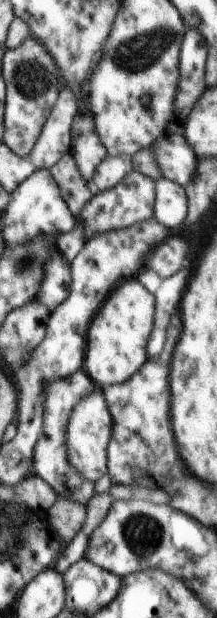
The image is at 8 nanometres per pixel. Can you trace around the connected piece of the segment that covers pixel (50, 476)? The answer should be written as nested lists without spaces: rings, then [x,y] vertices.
[[[76,372],[70,378],[58,378],[48,384],[44,384],[43,411],[46,412],[43,422],[43,435],[38,439],[33,456],[33,474],[43,478],[52,488],[55,488],[60,499],[72,499],[87,504],[88,500],[95,494],[95,484],[87,481],[69,462],[67,457],[67,446],[65,445],[65,426],[68,414],[72,408],[80,402],[80,398],[94,391],[94,386],[86,372]]]

